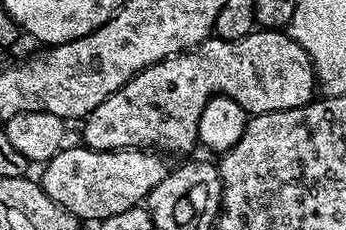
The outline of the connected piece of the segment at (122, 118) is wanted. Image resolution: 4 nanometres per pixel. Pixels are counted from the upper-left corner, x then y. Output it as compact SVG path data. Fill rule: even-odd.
M256 28L248 36L231 42L211 36L184 54L176 54L173 58L165 58L163 62L147 66L132 80L128 80L128 84L112 92L104 104L86 115L81 123L80 142L90 150L148 150L166 156L186 154L193 146L199 145L200 112L204 112L204 104L208 104L215 94L236 100L236 104L240 104L247 115L253 116L306 106L315 101L314 90L316 79L312 60L308 52L304 52L304 48L300 48L300 44L290 38L289 33L278 28Z

